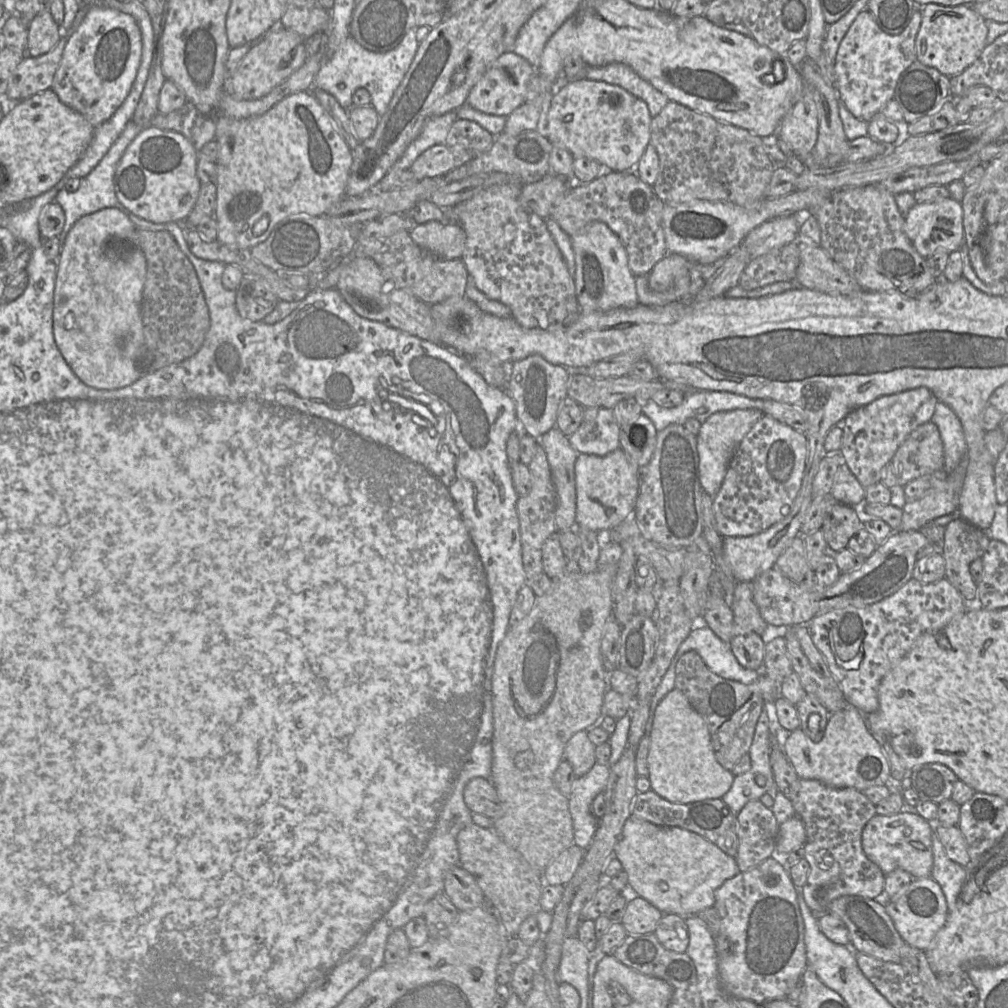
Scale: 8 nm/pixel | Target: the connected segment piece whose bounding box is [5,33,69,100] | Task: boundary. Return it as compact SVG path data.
M66 33L61 36L54 48L43 55L26 55L9 78L6 95L15 100L24 100L51 89L68 35L69 33Z

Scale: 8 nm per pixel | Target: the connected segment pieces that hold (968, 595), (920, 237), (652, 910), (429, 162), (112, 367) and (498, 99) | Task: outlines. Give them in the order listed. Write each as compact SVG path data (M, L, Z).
M956 518L944 527L942 555L945 577L956 588L966 603L977 600L977 584L970 574L970 564L981 558L989 545L987 531Z
M951 197L916 203L904 217L904 232L924 258L928 258L935 252L957 251L964 243L962 206Z
M629 895L620 920L628 934L653 934L663 913L639 895Z
M437 144L419 155L409 170L419 179L444 176L474 156L473 152L461 145Z
M117 208L85 215L69 230L57 259L52 311L54 340L73 373L95 389L119 389L146 374L141 320L146 259L138 247L116 258L105 253L105 245L112 239L134 240L136 228Z
M507 51L486 69L470 90L466 103L481 112L507 117L525 102L529 80L535 73L536 68L526 59L512 51Z

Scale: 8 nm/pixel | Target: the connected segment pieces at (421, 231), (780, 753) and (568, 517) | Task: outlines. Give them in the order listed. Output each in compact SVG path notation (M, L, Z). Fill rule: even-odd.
M431 220L415 224L409 234L421 248L444 259L461 259L465 250L466 233L457 222Z
M775 741L772 742L771 746L770 766L778 790L788 799L793 800L799 790L800 778L786 756L783 747L779 746Z
M557 426L545 433L539 443L546 452L556 490L557 530L571 530L576 525L575 463L580 453L572 447L569 438Z

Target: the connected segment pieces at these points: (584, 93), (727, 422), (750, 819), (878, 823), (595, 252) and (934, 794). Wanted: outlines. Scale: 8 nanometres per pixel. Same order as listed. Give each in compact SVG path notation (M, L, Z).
M570 79L560 83L554 91L547 118L547 137L553 145L568 150L574 157L592 158L606 170L634 170L650 143L651 121L646 102L624 88L605 81Z
M735 409L716 412L701 423L700 431L696 436L699 455L699 480L703 490L712 498L722 485L729 462L739 443L762 415L763 413L759 409Z
M759 800L748 802L736 815L738 851L734 857L740 872L745 872L757 866L776 852L776 842L779 825L770 808Z
M905 808L893 815L876 813L863 828L862 849L867 858L875 863L884 875L902 869L911 874L914 879L931 877L933 832L934 823L918 815L915 808Z
M592 221L571 235L575 256L576 297L583 312L606 312L639 305L635 276L628 266L626 250L615 232L601 221Z
M940 763L921 764L911 771L911 787L920 800L936 804L951 798L953 785L957 780L955 773Z

